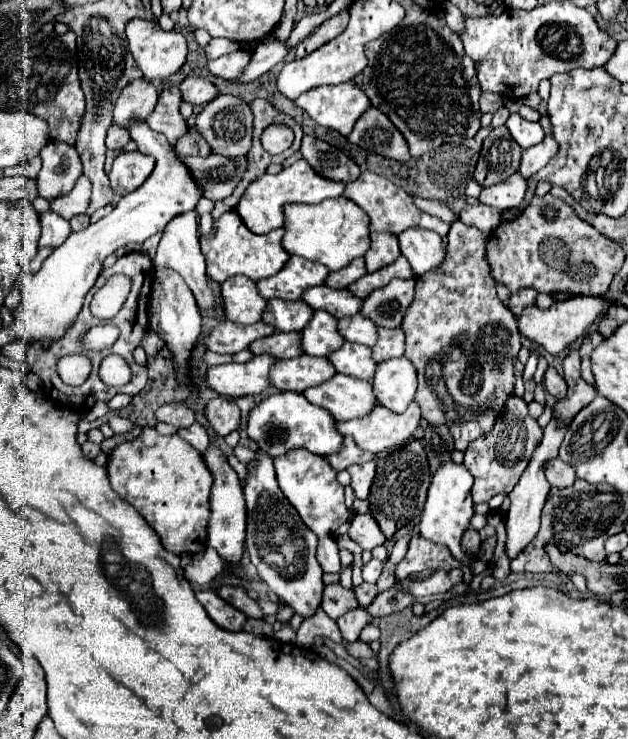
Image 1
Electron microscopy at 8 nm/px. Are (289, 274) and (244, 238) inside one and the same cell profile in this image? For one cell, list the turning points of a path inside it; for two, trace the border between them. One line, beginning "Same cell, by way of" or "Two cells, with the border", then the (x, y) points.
Two cells, with the border (257, 282), (260, 279), (267, 279), (276, 275), (290, 260), (291, 256)

